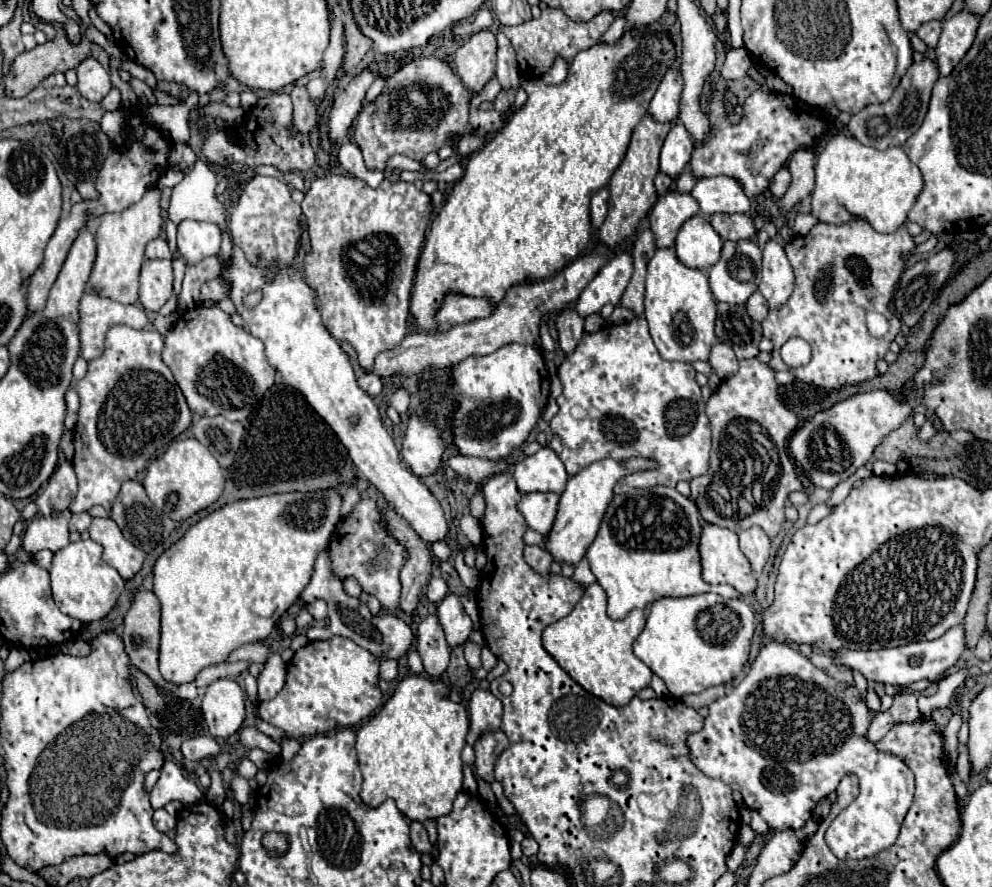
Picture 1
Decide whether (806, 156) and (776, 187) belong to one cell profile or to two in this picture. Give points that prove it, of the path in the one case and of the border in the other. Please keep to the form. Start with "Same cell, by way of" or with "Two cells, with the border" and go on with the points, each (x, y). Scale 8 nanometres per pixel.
Two cells, with the border (782, 197), (787, 193), (787, 190), (789, 189), (789, 186), (792, 182), (790, 170), (789, 168), (787, 168), (786, 165)

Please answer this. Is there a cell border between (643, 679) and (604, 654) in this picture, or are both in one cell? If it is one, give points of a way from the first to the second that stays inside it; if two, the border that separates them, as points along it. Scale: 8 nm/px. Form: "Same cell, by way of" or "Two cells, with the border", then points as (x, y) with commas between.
Same cell, by way of (615, 675)

